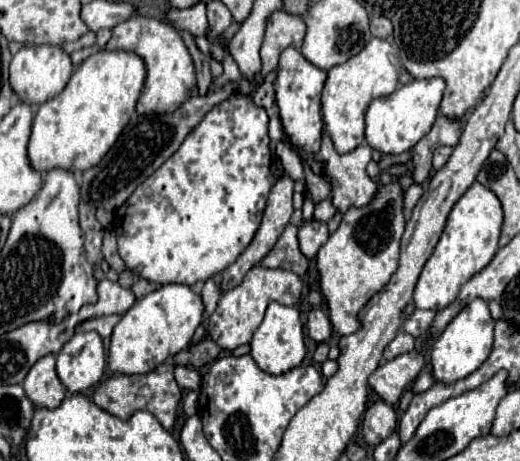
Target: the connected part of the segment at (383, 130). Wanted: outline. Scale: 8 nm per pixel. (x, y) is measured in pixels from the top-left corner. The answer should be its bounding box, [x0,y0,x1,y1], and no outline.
[367,77,445,155]

